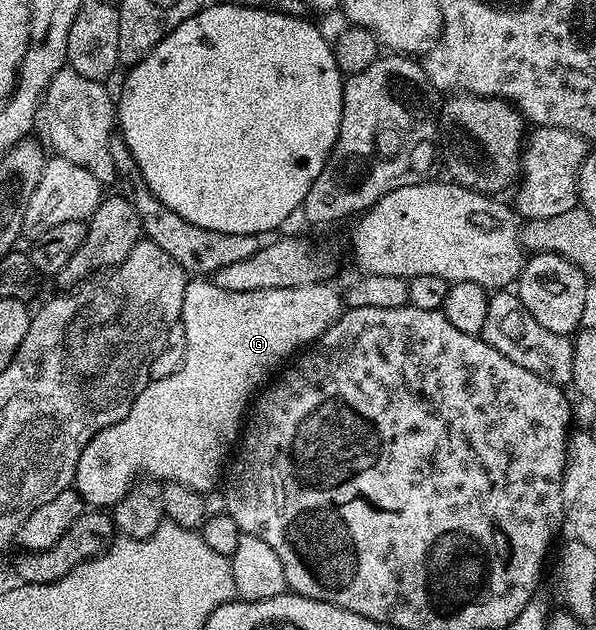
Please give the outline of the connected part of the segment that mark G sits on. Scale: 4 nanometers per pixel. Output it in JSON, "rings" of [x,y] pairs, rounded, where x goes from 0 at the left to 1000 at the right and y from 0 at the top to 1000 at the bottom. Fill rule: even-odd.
{"rings":[[[354,443],[315,444],[314,454],[310,456],[310,475],[304,487],[304,500],[300,502],[300,508],[310,525],[307,579],[297,589],[290,589],[290,595],[284,595],[277,602],[253,603],[243,614],[243,621],[237,621],[237,627],[230,627],[223,646],[216,646],[216,659],[210,659],[210,665],[203,665],[196,671],[176,678],[139,711],[136,729],[129,735],[122,773],[139,787],[141,797],[153,805],[191,805],[213,784],[221,770],[242,754],[268,767],[309,770],[319,776],[329,776],[337,784],[347,783],[349,778],[359,778],[369,768],[367,749],[372,744],[376,749],[378,733],[383,730],[391,708],[403,698],[404,676],[409,673],[411,657],[416,654],[424,632],[436,622],[438,613],[483,568],[513,554],[523,541],[530,541],[567,506],[569,498],[576,495],[577,489],[570,460],[567,457],[562,460],[555,454],[555,449],[513,452],[512,456],[471,456],[470,459],[453,459],[451,462],[376,462],[374,457],[364,456],[359,444]]]}

